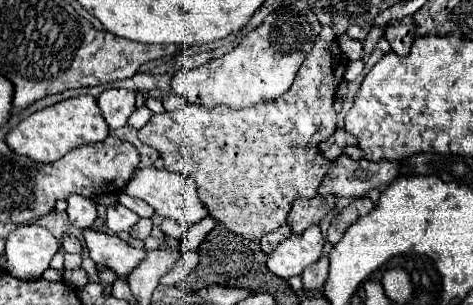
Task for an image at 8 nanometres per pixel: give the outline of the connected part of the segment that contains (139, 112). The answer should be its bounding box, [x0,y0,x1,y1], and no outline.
[128,106,152,130]

